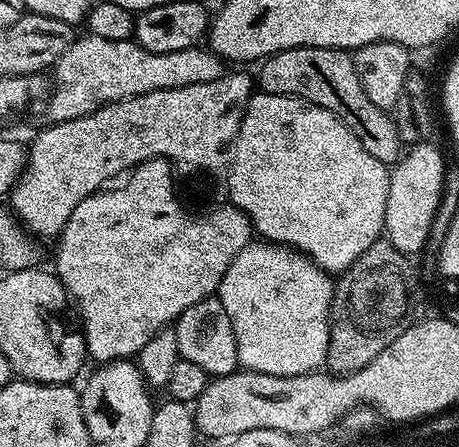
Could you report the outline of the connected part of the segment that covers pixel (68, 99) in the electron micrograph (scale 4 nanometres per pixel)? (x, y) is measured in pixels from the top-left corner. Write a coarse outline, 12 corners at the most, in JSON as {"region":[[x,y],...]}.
{"region":[[81,36],[54,65],[53,124],[138,94],[214,82],[204,46],[154,54]]}

